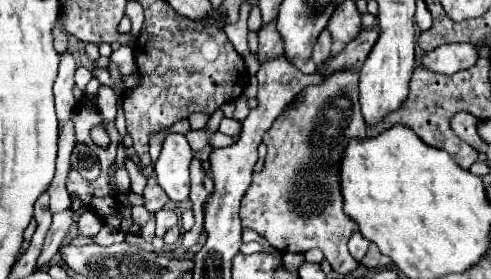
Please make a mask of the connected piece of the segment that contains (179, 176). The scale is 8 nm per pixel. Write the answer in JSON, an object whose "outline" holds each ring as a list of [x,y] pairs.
{"outline":[[[167,132],[163,150],[153,168],[155,168],[159,186],[175,202],[183,202],[189,196],[189,162],[191,162],[191,158],[193,158],[193,150],[189,148],[187,138],[183,134]]]}

